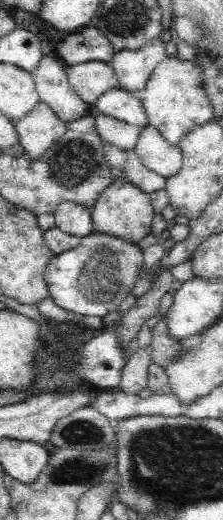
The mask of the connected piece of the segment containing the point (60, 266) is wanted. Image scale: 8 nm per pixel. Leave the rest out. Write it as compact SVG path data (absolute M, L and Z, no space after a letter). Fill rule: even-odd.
M89 234L82 238L81 244L75 250L54 256L49 261L44 272L44 281L53 302L57 306L83 316L105 316L121 304L128 293L132 293L137 282L136 274L143 260L142 252L133 244L127 244L120 238L101 237Z

